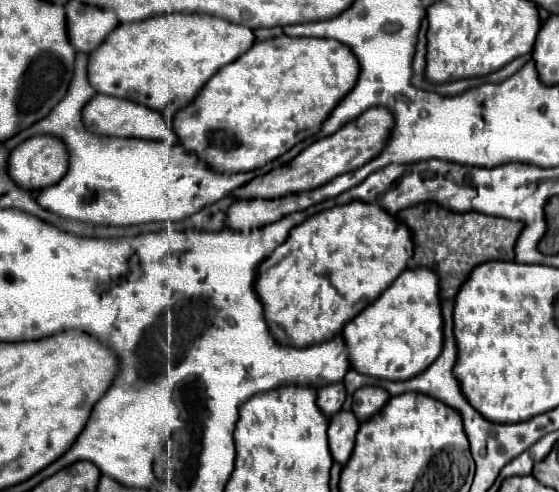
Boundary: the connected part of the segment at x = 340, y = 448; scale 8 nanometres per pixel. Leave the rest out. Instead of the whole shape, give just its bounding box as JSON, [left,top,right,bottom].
[328,412,358,464]

